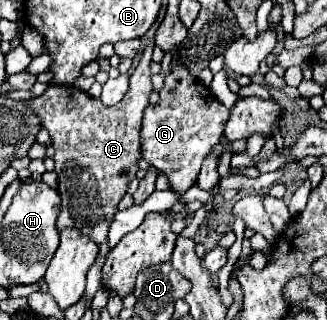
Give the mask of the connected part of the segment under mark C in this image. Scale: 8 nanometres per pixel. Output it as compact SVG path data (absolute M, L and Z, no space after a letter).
M153 41L147 43L139 65L131 73L131 85L127 91L127 97L115 107L105 107L99 98L93 98L89 93L77 89L77 87L59 87L59 85L49 85L47 91L41 97L27 99L23 103L31 105L29 109L41 119L41 125L51 133L51 141L55 147L55 171L59 175L59 195L61 195L61 213L57 217L57 229L65 227L75 227L83 237L93 239L97 245L107 241L107 231L109 225L117 213L117 205L127 193L127 183L135 177L137 173L137 159L139 155L139 131L141 131L141 117L143 111L149 105L149 93L151 93L151 51L153 51Z

